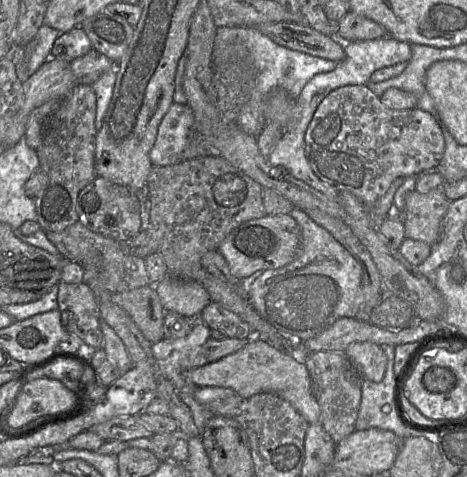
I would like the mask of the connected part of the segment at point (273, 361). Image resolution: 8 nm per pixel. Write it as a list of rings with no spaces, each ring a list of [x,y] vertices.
[[[252,337],[237,352],[185,373],[194,387],[224,387],[244,398],[258,393],[277,394],[299,412],[309,424],[320,423],[320,407],[313,394],[308,370],[301,358],[277,350],[266,341]]]

